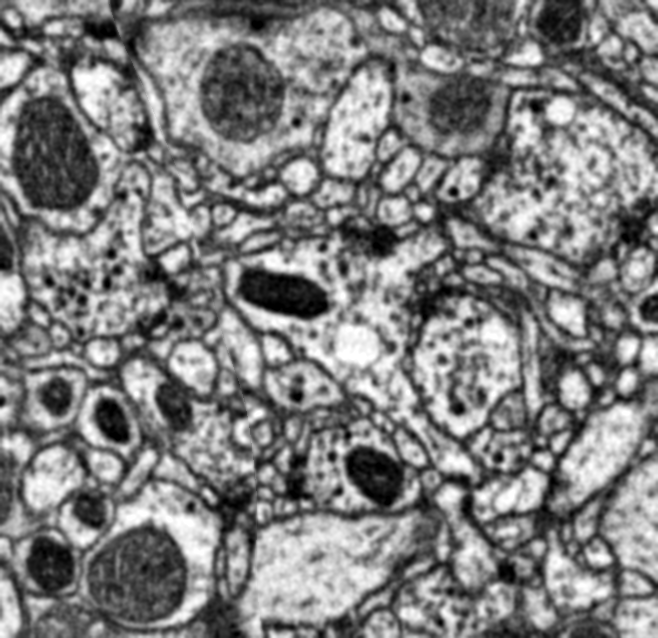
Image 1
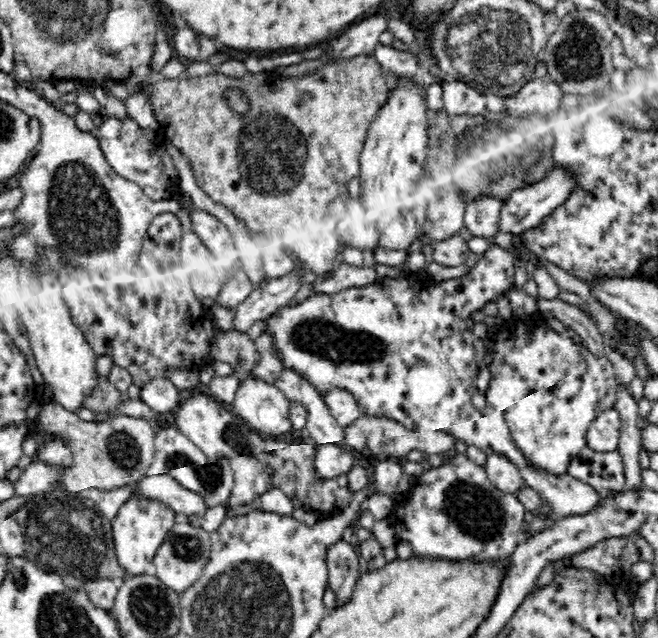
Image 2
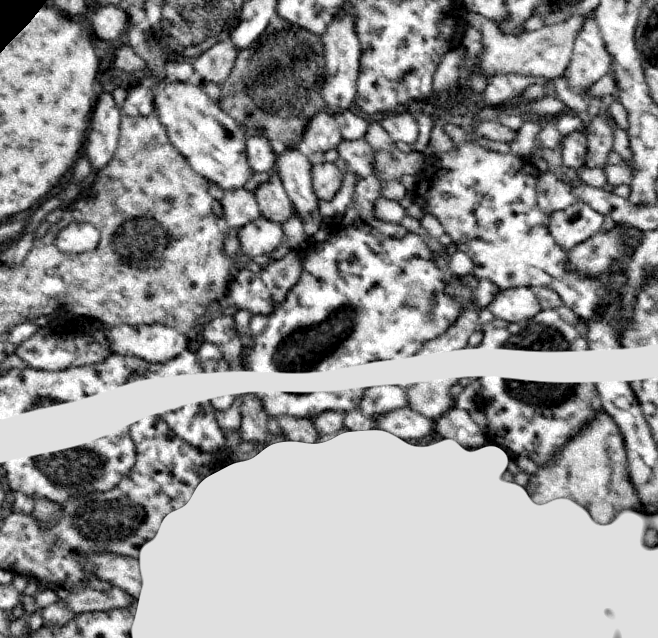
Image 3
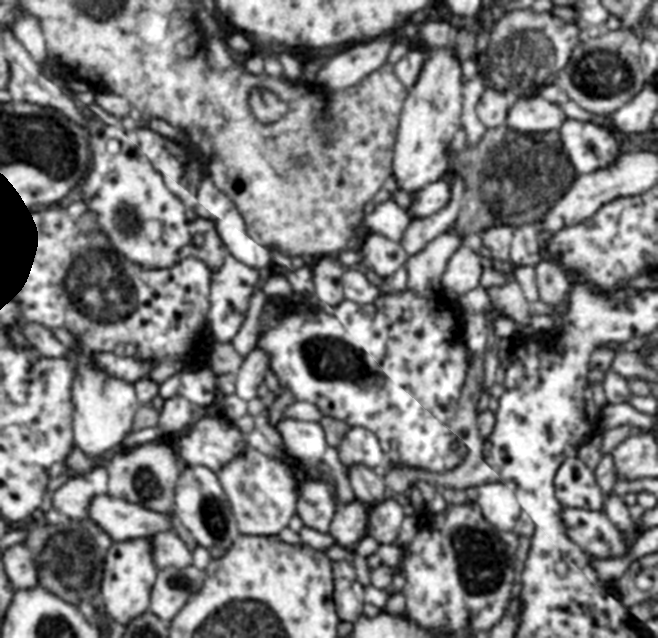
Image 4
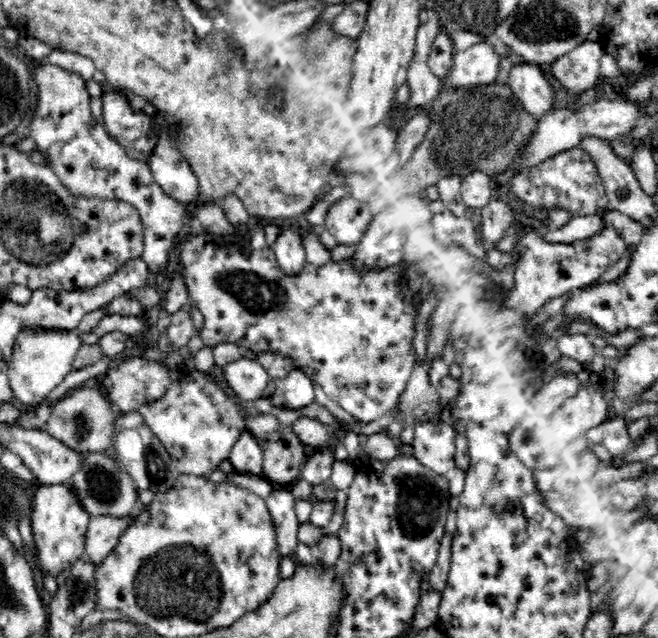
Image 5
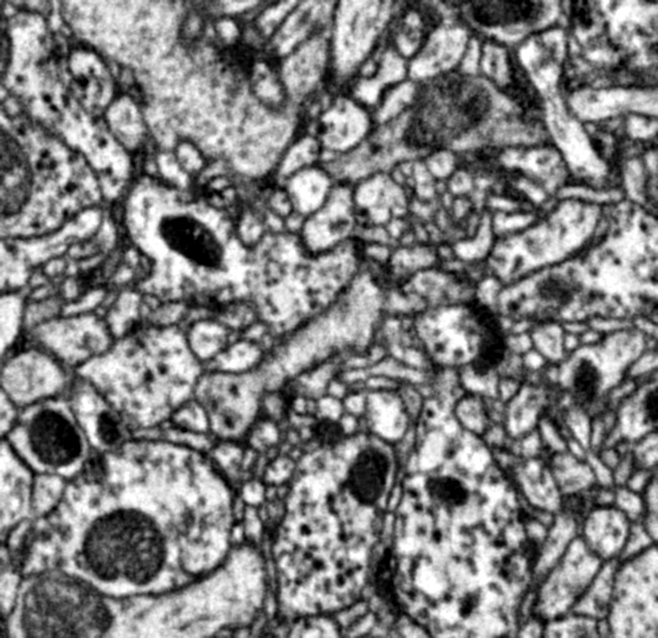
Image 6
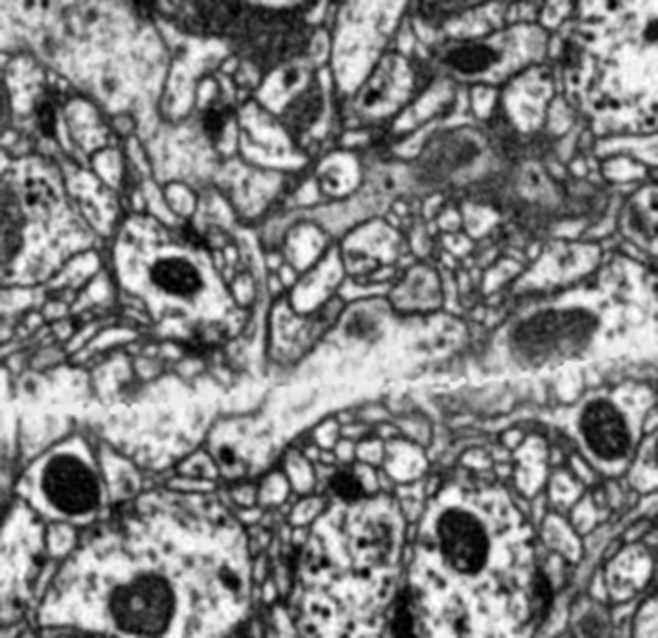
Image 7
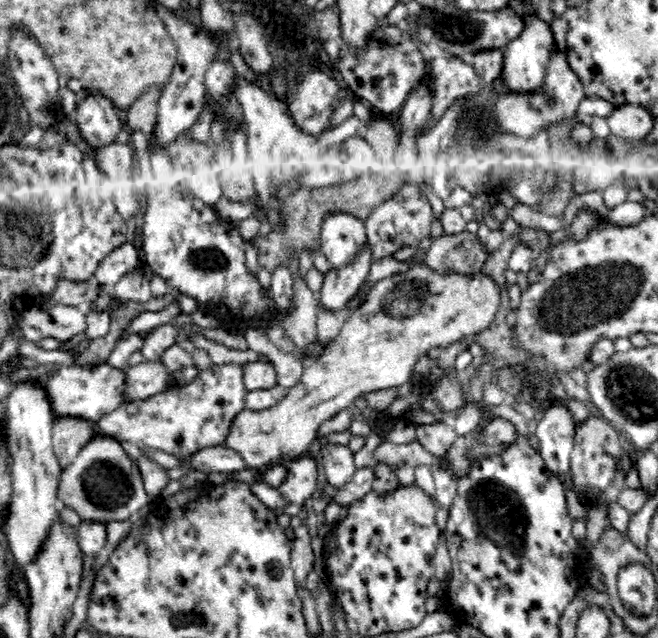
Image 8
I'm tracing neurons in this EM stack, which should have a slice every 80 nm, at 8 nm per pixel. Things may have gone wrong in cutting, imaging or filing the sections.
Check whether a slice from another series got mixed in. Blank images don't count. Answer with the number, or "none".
none

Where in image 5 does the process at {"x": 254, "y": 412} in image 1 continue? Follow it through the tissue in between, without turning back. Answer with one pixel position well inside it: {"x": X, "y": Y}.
{"x": 247, "y": 456}

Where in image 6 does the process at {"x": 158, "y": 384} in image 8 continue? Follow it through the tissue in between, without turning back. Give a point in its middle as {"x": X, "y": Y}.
{"x": 123, "y": 316}

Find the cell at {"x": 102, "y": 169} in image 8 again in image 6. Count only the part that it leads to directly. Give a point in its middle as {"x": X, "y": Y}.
{"x": 125, "y": 121}

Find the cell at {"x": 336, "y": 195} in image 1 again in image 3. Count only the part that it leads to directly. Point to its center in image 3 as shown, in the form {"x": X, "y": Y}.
{"x": 274, "y": 201}

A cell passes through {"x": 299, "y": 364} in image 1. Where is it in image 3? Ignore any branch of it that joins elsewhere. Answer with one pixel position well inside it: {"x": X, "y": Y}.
{"x": 431, "y": 397}

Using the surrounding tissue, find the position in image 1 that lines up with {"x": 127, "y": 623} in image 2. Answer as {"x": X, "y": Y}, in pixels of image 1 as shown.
{"x": 22, "y": 576}

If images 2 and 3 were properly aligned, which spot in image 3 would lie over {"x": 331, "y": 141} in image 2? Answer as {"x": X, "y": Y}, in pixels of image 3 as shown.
{"x": 168, "y": 189}

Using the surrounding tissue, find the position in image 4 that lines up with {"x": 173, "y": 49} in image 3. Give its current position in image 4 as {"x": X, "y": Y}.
{"x": 478, "y": 63}

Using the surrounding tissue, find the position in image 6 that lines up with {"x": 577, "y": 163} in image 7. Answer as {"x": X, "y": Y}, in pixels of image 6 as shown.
{"x": 584, "y": 119}

